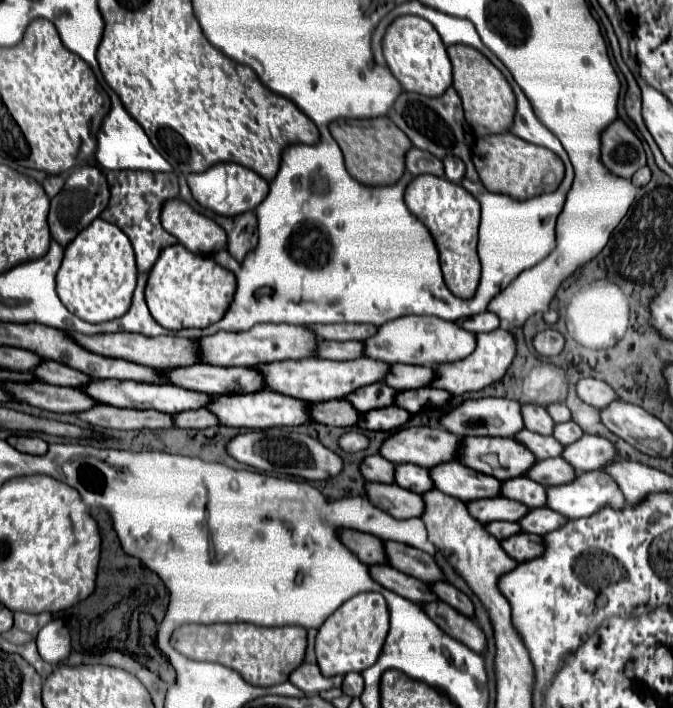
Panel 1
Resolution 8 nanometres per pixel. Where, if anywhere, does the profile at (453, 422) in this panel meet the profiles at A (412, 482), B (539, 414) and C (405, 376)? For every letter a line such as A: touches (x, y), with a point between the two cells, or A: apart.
A: apart
B: touches (521, 415)
C: apart

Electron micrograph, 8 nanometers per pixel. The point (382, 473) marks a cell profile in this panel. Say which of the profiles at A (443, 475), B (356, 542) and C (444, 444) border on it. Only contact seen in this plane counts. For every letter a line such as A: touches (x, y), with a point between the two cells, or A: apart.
A: apart
B: apart
C: touches (386, 460)

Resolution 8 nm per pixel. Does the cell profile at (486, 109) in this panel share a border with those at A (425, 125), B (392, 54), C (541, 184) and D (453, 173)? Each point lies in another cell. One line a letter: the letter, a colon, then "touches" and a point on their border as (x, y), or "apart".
A: touches (460, 101)
B: touches (451, 65)
C: touches (491, 134)
D: apart

